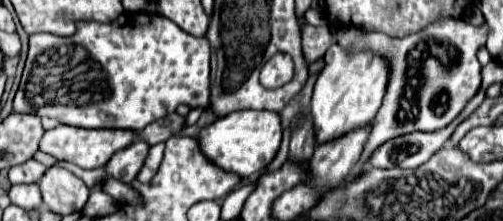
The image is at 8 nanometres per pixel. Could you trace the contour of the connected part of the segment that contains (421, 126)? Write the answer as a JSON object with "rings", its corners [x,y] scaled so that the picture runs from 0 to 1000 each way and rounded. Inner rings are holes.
{"rings":[[[873,90],[837,136],[833,154],[817,154],[805,172],[777,172],[757,145],[722,154],[702,118],[674,136],[670,199],[682,226],[706,235],[738,235],[757,253],[773,308],[773,362],[765,398],[761,471],[738,561],[734,624],[718,688],[718,715],[698,769],[698,814],[726,787],[726,742],[742,706],[742,688],[777,624],[813,606],[813,597],[861,597],[897,561],[901,534],[924,489],[924,471],[952,416],[956,398],[956,290],[948,271],[952,217],[968,190],[968,109],[940,118],[924,90]],[[861,226],[885,226],[885,290],[861,244]]]}

